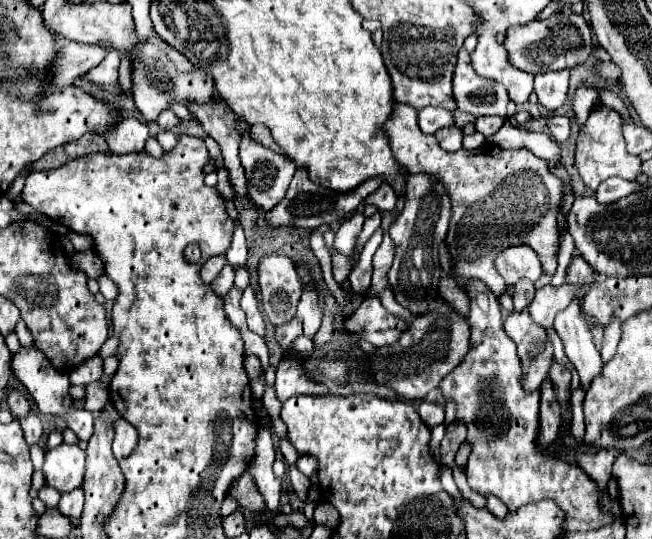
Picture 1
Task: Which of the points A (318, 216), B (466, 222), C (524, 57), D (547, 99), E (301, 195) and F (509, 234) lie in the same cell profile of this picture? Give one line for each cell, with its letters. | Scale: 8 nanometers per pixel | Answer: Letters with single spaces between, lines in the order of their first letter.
A E
B F
C
D

